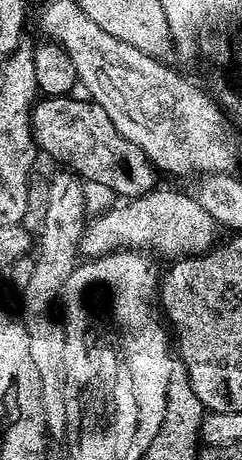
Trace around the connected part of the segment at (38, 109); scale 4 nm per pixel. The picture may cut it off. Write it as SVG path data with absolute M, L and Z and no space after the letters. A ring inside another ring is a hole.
M66 95L38 100L34 104L33 113L29 116L29 122L33 124L33 140L44 156L46 153L57 161L66 161L71 165L72 167L69 167L78 178L86 182L98 181L107 188L110 185L117 185L117 177L121 177L125 169L117 165L117 149L109 149L109 145L117 141L117 137L113 137L113 130L116 127L109 129L111 119L107 111L103 111L103 107L93 109L93 113L89 113L89 121L85 121L85 105L77 105L80 99L80 97ZM89 129L93 129L93 133L101 129L101 161L105 161L105 165L93 165L93 161L85 157L85 149L89 149L89 145L85 145L85 133L89 133ZM97 169L101 169L101 173L97 173Z

